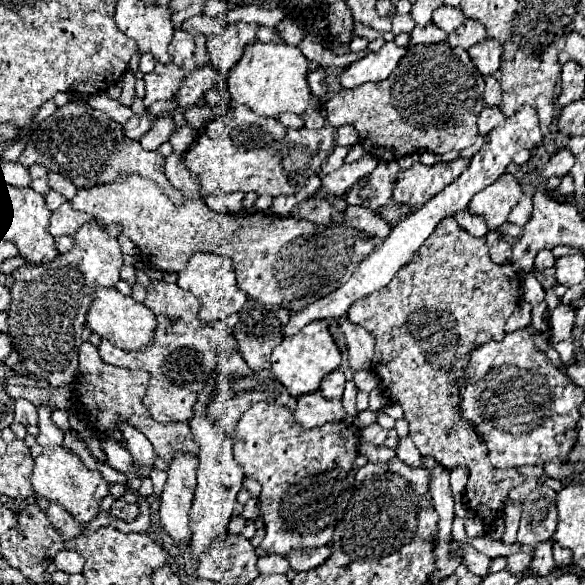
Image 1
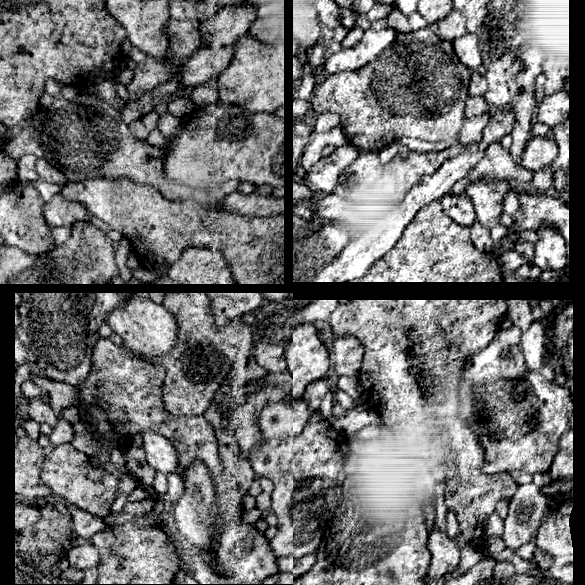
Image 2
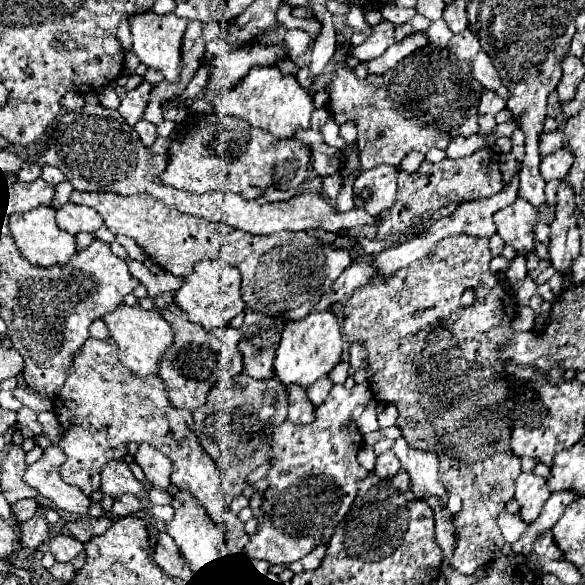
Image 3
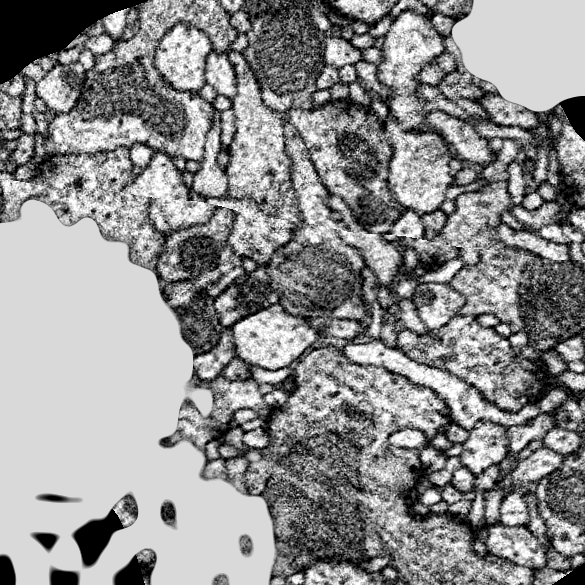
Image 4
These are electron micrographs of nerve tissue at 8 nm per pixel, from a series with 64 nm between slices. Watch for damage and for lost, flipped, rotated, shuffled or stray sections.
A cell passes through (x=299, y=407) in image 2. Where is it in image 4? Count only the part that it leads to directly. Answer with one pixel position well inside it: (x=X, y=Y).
(x=207, y=367)

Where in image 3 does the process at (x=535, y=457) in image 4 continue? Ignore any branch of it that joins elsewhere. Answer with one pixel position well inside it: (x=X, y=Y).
(x=565, y=234)

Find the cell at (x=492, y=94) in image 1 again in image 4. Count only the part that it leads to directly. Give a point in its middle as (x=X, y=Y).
(x=572, y=350)

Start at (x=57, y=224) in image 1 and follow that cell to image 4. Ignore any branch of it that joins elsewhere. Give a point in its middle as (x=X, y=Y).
(x=220, y=74)

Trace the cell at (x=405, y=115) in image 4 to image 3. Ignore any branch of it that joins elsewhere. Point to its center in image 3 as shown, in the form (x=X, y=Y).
(x=158, y=40)

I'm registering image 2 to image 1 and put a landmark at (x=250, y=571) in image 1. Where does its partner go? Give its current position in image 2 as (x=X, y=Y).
(x=265, y=569)

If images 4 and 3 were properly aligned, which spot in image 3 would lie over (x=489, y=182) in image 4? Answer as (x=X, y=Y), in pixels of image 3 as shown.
(x=320, y=56)

